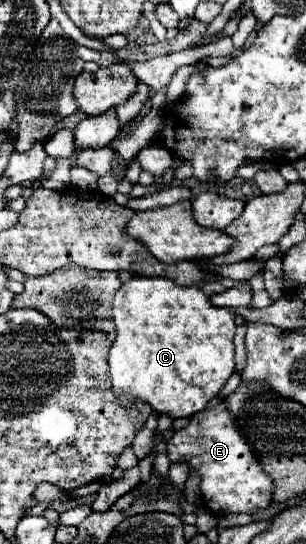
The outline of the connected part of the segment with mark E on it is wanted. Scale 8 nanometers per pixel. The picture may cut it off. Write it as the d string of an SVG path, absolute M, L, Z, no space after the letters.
M225 401L193 415L185 429L175 431L167 441L167 453L171 461L189 461L191 469L201 475L205 505L215 513L257 513L273 501L273 479L265 475L265 469L249 447L249 441L241 435L241 429L237 429Z

